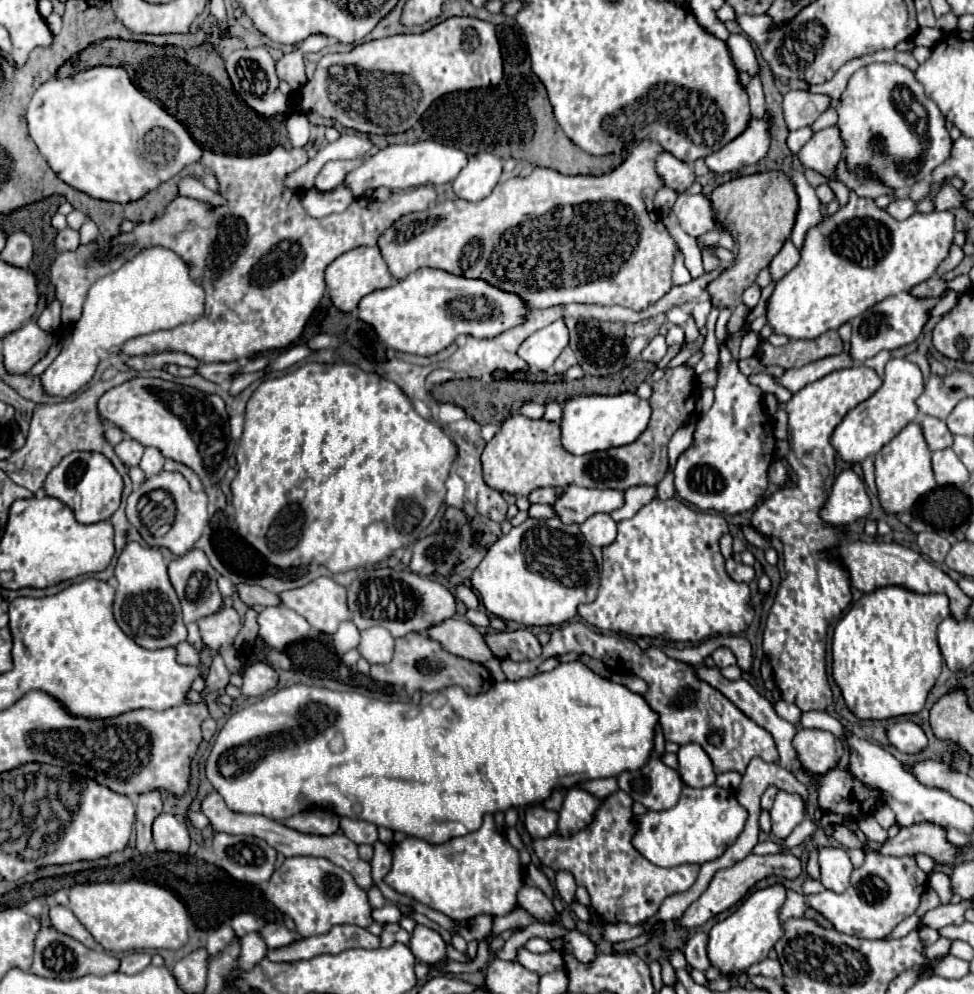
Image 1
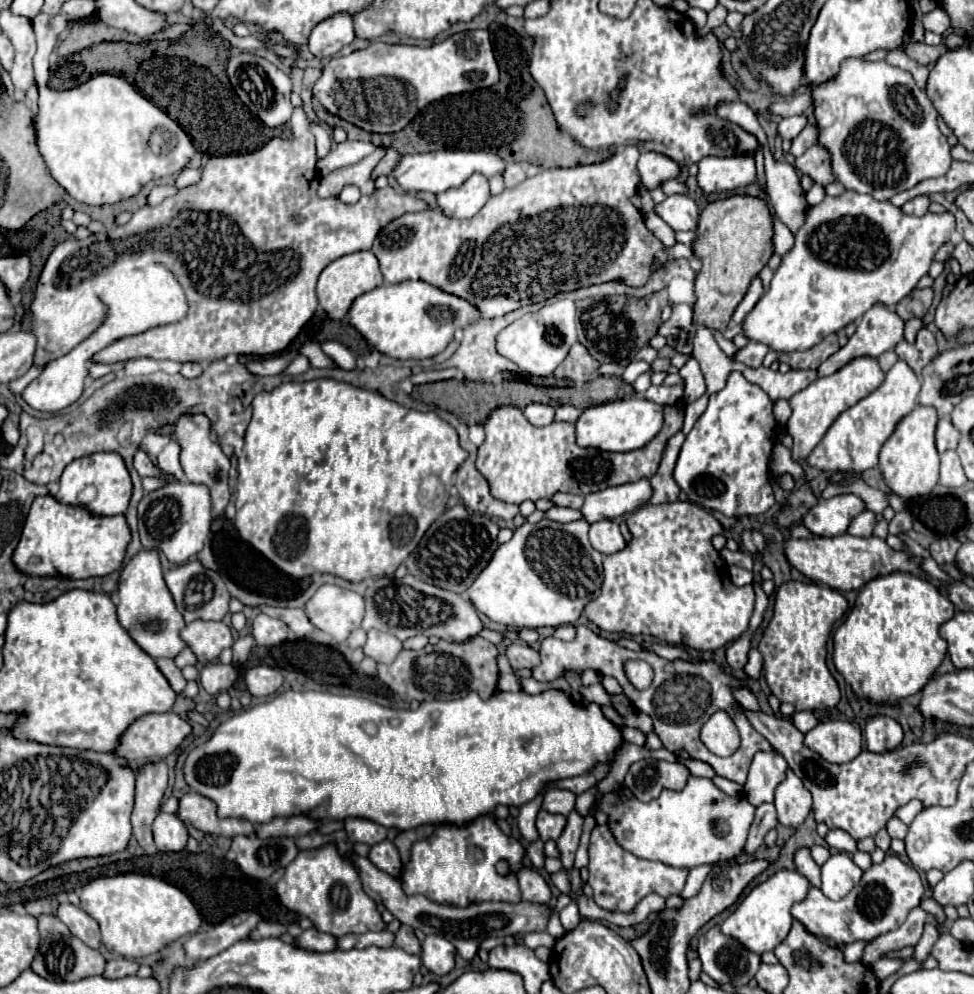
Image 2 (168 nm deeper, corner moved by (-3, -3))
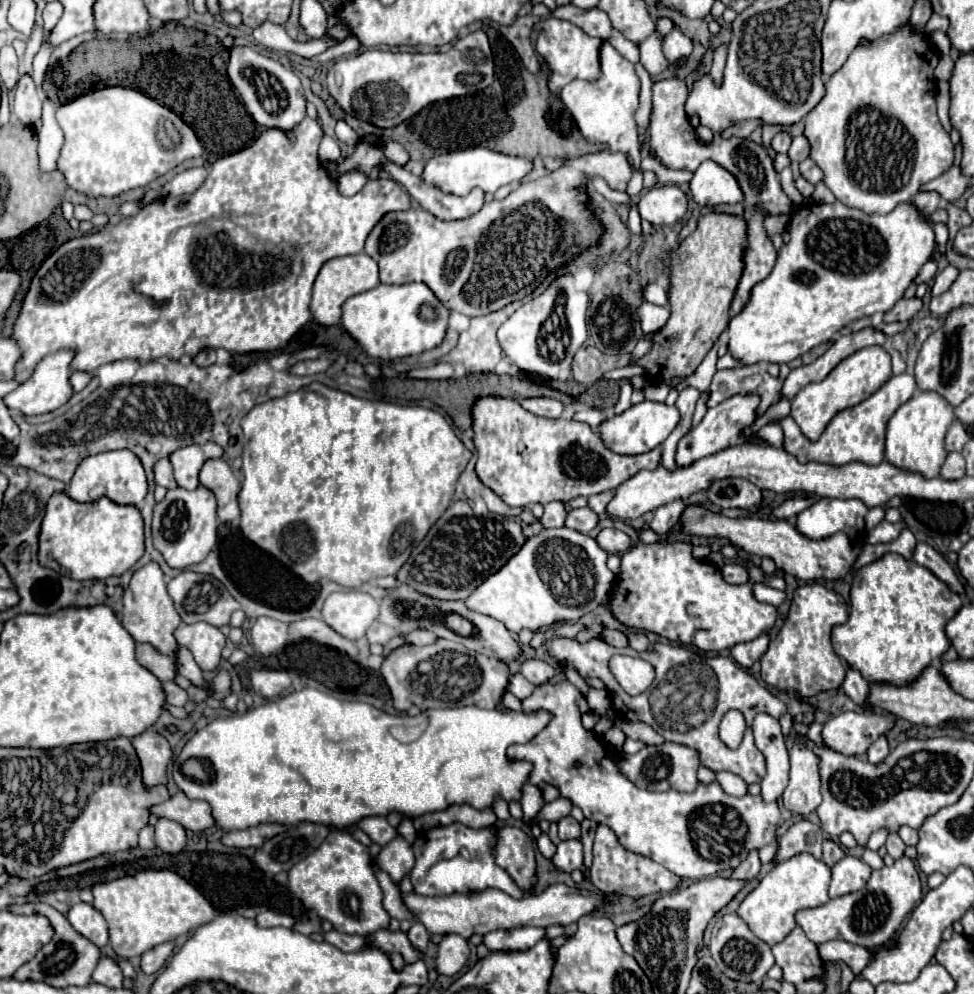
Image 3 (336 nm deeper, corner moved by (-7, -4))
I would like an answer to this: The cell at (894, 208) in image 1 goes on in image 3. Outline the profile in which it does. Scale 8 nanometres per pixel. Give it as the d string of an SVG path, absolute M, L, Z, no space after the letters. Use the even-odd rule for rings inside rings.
M919 192L915 196L913 204L917 206L919 212L923 212L925 216L931 216L937 210L937 206L941 204L941 196L937 192Z

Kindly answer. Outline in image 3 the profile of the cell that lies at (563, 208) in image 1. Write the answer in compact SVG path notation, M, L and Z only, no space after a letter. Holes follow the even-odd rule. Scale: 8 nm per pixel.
M623 152L587 154L567 160L547 176L523 182L507 198L485 204L465 220L445 222L423 208L385 214L369 234L365 252L377 264L381 260L383 284L425 282L449 310L471 318L485 316L533 294L547 272L597 246L605 228L591 208L589 180L599 176L611 188L627 190L631 174Z

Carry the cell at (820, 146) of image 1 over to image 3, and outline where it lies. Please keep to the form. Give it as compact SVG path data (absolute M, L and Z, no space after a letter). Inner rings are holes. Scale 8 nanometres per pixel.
M811 158L803 160L799 168L801 168L801 174L803 174L811 184L817 184L817 182L823 180L823 170L821 170L821 168L811 160Z

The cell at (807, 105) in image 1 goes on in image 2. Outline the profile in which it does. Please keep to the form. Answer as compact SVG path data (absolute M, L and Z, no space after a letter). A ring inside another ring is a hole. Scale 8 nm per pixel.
M795 115L795 117L787 117L781 119L777 125L777 133L781 139L795 139L795 135L799 135L799 131L807 125L807 119L803 115Z

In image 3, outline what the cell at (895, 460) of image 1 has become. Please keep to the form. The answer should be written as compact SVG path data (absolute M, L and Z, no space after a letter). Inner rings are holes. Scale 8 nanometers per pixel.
M917 392L909 402L905 402L887 424L887 442L885 442L885 460L897 468L911 468L911 472L923 472L923 476L939 476L939 470L947 458L943 448L945 432L955 420L953 406L947 404L935 392Z

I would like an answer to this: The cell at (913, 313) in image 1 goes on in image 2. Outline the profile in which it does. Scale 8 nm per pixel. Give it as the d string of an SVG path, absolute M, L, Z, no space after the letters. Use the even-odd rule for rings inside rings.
M883 305L871 307L857 325L857 331L849 337L847 345L833 353L817 367L817 377L825 377L841 369L855 357L869 355L879 357L883 351L893 349L903 339L903 321L893 309Z

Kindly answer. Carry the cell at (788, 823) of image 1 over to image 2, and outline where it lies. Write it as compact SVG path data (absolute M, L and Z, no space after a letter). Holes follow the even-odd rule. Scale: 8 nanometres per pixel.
M791 769L785 771L785 779L775 789L775 807L779 823L787 827L801 825L811 811L811 793Z

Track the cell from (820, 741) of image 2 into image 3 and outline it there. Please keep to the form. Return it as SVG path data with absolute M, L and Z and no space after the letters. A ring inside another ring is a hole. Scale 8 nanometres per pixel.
M843 712L823 726L823 742L845 756L861 756L885 734L895 716L883 712Z

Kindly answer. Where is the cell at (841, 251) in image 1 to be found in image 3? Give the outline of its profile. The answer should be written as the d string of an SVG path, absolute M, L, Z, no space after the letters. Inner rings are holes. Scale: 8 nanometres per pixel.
M833 202L833 204L807 204L803 208L799 208L793 216L791 216L791 222L789 222L789 234L791 234L791 240L789 244L785 244L779 252L779 258L775 262L775 268L773 272L763 280L759 282L753 292L751 292L751 298L745 306L745 310L735 316L731 322L729 322L729 352L741 360L743 364L757 364L757 362L775 362L775 364L783 364L783 362L791 362L795 358L799 358L803 352L809 352L811 348L827 342L833 338L833 334L837 334L843 326L863 318L863 316L873 316L875 312L887 312L891 310L905 294L905 290L909 288L909 284L917 278L921 266L931 258L933 250L935 250L935 232L931 228L931 224L923 218L923 214L913 206L913 204L899 204L895 210L891 210L889 214L865 214L865 212L859 212L857 208L847 208L843 202Z

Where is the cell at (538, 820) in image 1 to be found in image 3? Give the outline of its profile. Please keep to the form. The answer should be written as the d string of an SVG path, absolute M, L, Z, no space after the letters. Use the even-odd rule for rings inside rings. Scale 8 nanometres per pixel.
M565 816L561 820L557 820L557 828L559 828L559 838L561 840L569 840L569 838L579 838L579 822L573 820L571 816Z

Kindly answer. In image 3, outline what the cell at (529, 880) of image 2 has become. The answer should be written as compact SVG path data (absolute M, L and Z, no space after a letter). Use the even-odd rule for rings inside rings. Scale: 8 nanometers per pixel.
M515 826L499 828L495 860L523 892L533 892L537 888L533 838L525 830Z

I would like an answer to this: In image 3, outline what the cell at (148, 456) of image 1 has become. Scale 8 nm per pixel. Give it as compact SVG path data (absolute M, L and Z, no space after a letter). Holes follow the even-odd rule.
M215 442L191 444L187 448L175 450L169 456L169 460L173 464L173 474L175 474L177 486L181 486L185 490L195 490L199 486L197 474L201 470L203 462L207 458L221 458L221 456L223 456L223 448Z

